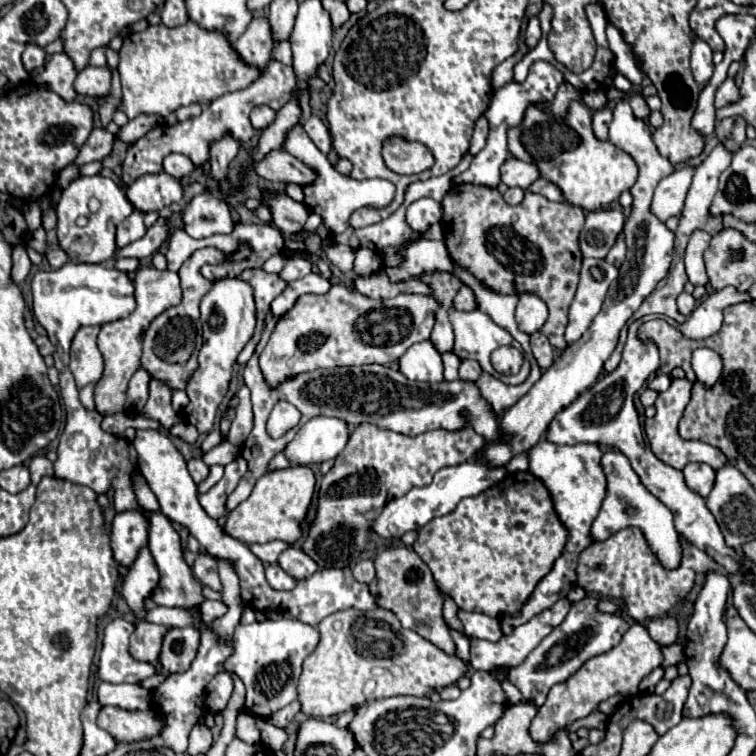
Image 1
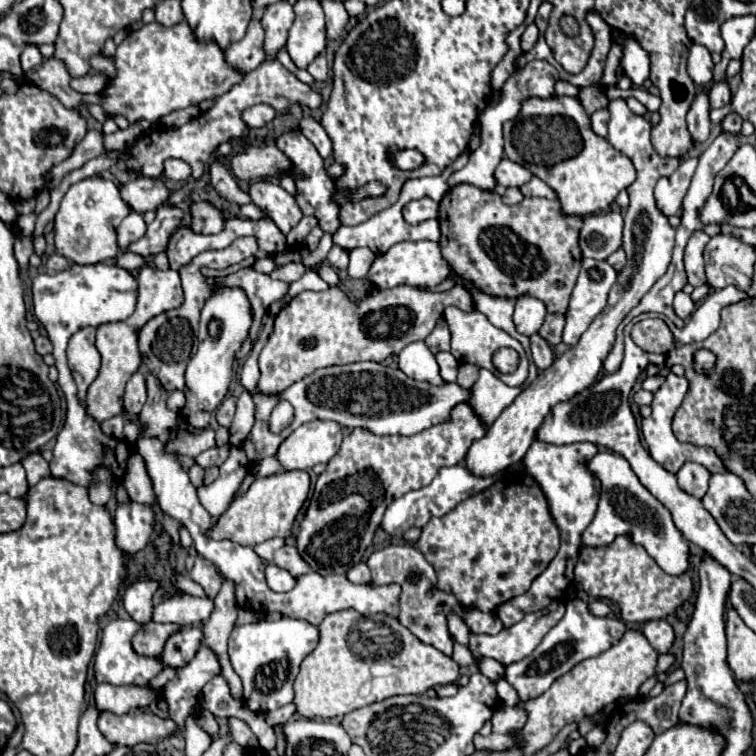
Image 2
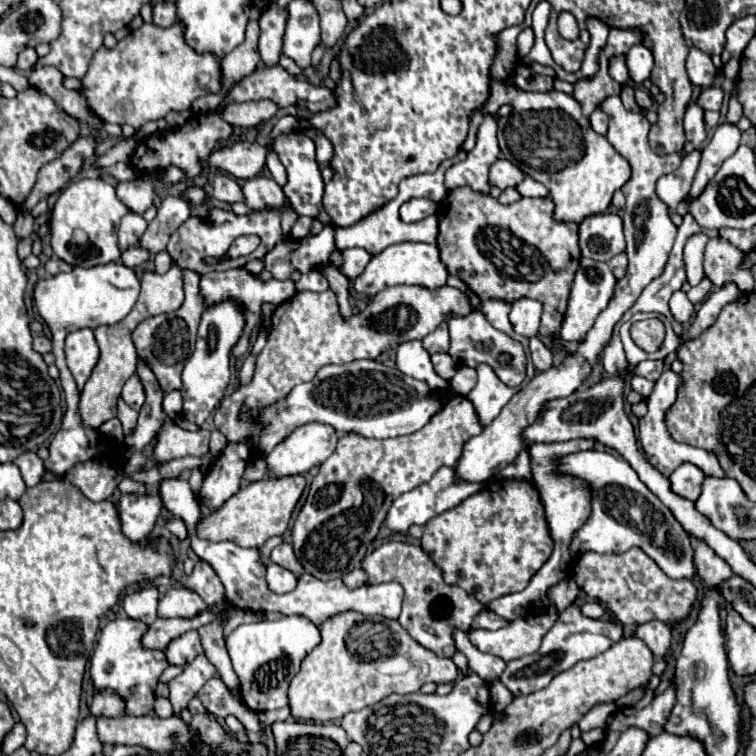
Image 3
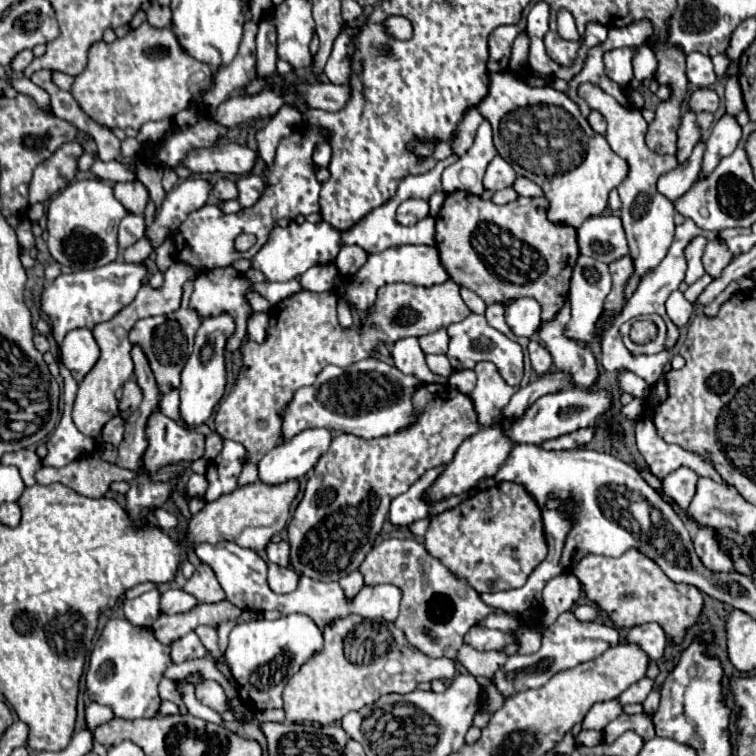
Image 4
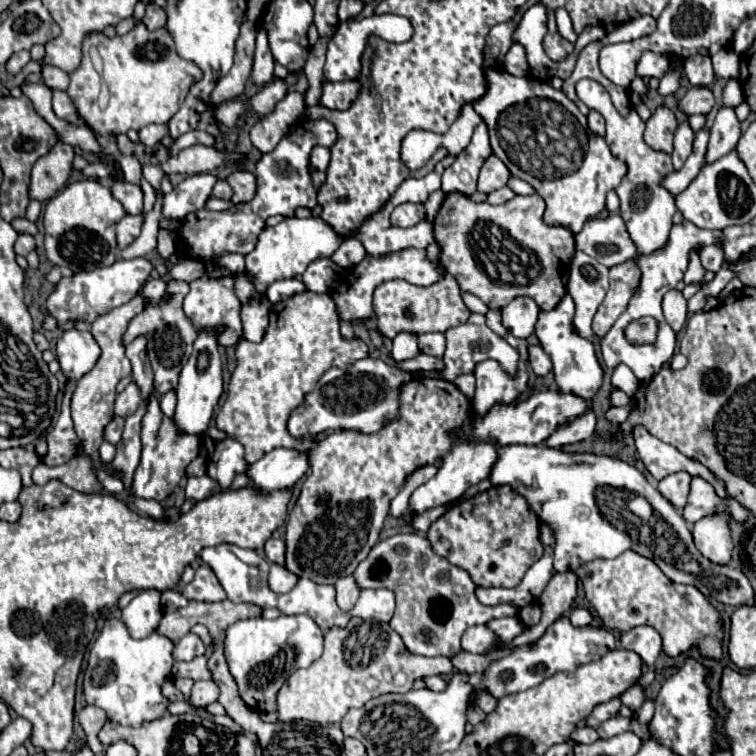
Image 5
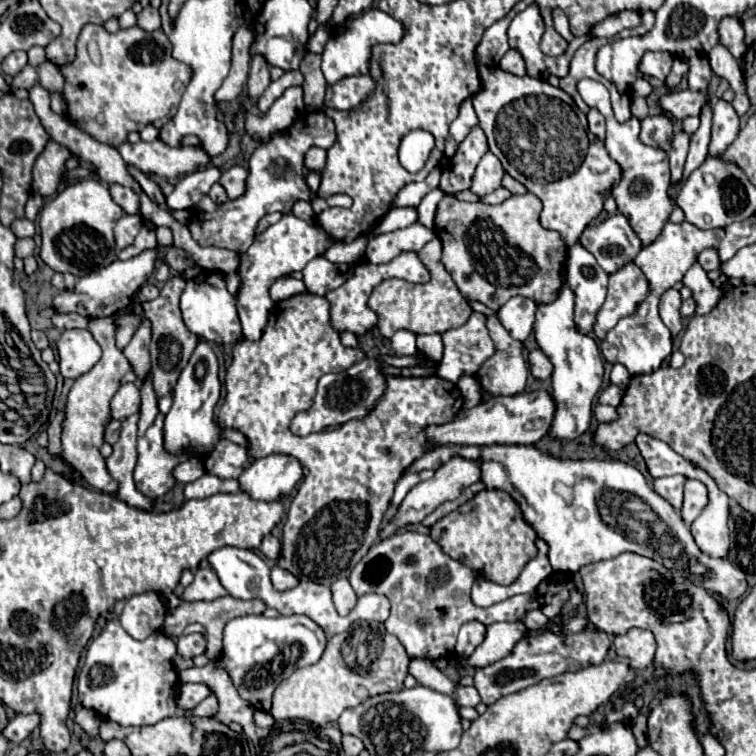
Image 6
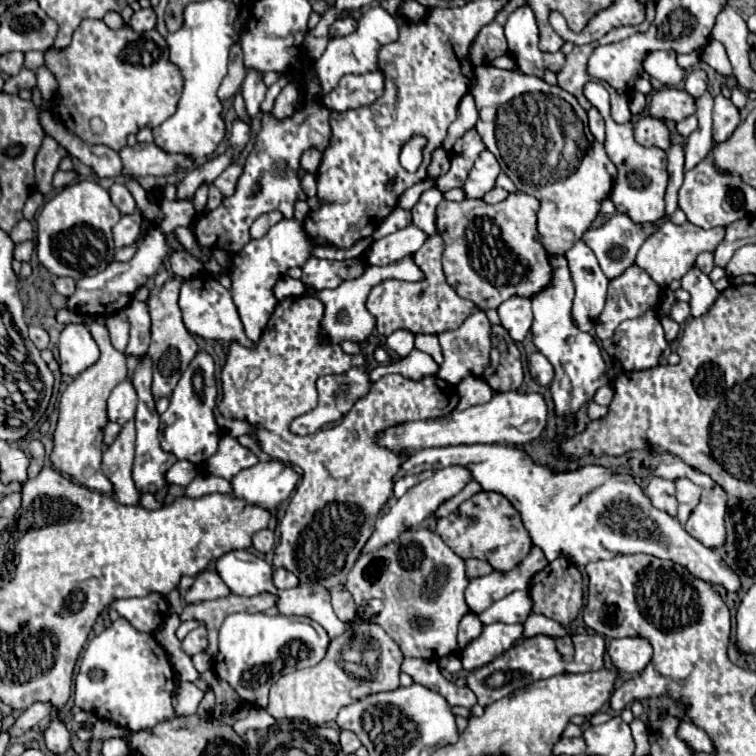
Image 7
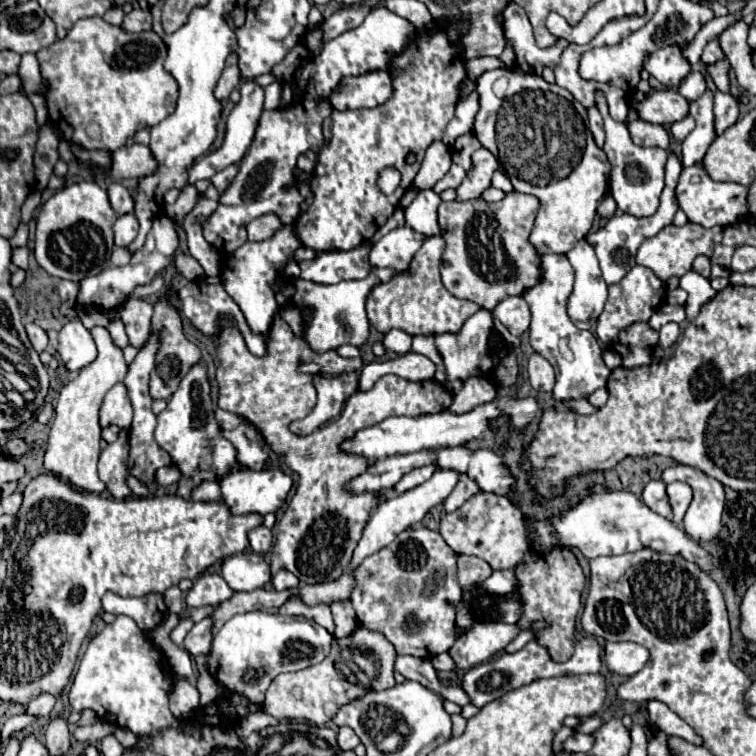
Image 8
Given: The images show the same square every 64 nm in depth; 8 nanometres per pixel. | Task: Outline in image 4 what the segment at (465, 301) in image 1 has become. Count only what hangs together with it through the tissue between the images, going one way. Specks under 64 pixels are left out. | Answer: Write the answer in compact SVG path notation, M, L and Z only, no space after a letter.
M448 280L444 284L432 286L432 288L424 288L424 286L412 286L412 284L386 284L378 290L378 304L374 302L374 306L368 310L366 314L366 322L360 326L350 326L350 328L342 328L336 316L336 300L334 300L334 292L308 292L302 290L286 300L282 300L280 304L272 306L270 310L270 328L266 334L266 340L262 344L254 344L254 342L244 342L242 344L242 354L244 354L244 368L240 370L240 378L236 382L236 386L232 388L232 392L220 400L220 408L214 416L215 429L224 439L233 440L243 444L246 448L246 459L248 462L257 464L264 454L274 448L276 444L282 442L280 436L280 410L292 400L296 388L306 386L306 384L314 384L318 372L328 366L328 364L336 364L346 368L348 364L354 364L362 358L368 358L374 354L378 342L386 342L386 344L394 344L396 340L414 336L426 336L432 334L436 330L440 330L442 326L446 328L452 322L460 322L470 314L468 306L464 304L458 286Z

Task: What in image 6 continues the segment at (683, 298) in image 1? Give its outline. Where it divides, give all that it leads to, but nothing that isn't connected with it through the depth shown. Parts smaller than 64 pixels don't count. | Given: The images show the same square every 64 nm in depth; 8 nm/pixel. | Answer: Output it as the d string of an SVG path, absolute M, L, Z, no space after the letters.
M670 288L664 292L664 296L660 298L660 318L662 322L670 328L672 336L676 336L682 330L682 316L680 316L680 308L682 308L682 298L680 292Z

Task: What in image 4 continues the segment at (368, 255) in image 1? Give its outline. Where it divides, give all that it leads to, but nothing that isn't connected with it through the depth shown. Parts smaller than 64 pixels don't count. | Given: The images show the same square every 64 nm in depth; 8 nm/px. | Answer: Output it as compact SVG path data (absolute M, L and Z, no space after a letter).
M342 246L334 264L342 276L354 276L368 260L368 254L360 246Z

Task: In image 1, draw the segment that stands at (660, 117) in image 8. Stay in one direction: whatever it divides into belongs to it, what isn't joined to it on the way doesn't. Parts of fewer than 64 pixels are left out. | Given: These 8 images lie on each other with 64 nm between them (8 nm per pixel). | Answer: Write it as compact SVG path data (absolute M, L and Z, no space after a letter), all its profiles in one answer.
M726 78L724 84L716 92L714 104L716 104L716 108L724 108L728 104L734 104L736 100L740 100L740 88L736 86L734 78Z

